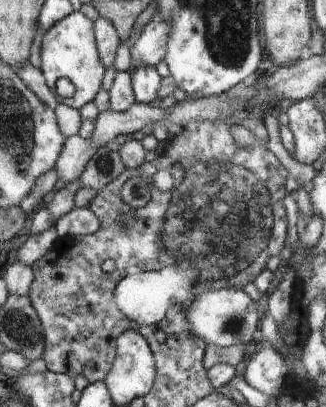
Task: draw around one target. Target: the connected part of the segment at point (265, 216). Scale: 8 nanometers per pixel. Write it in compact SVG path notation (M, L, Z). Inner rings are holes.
M248 117L244 121L230 121L230 120L216 120L216 121L201 121L201 122L190 122L187 123L183 128L183 131L177 137L172 139L167 139L168 146L164 149L164 153L158 156L152 162L144 162L140 167L137 168L124 168L124 171L116 178L113 179L108 185L105 185L97 194L93 197L92 203L89 205L90 208L100 220L100 229L96 233L84 236L82 239L82 245L78 247L68 247L64 253L68 253L70 265L62 265L58 267L58 251L56 251L56 259L50 263L50 253L46 253L37 262L34 262L32 268L37 272L37 281L29 287L28 297L31 304L36 310L37 316L41 321L41 326L44 332L44 351L41 357L46 361L46 367L51 372L57 374L68 374L70 377L76 378L77 375L84 375L88 379L88 383L93 384L94 382L102 382L108 375L110 368L112 367L115 353L116 353L116 322L118 320L118 315L116 314L116 309L114 307L114 295L115 287L118 285L119 281L126 277L128 274L135 274L141 271L150 271L153 269L162 269L162 267L182 267L182 269L188 269L188 275L190 279L188 280L190 285L186 287L188 293L191 297L184 291L184 295L180 297L182 301L182 306L176 307L176 311L184 311L186 315L189 310L185 306L188 301L196 298L200 294L204 294L209 290L219 290L220 288L234 288L237 290L243 290L244 286L249 281L254 281L255 277L266 268L266 262L272 256L280 256L280 251L284 247L284 241L286 240L287 232L287 219L286 219L286 208L282 204L282 199L285 195L288 195L286 191L286 180L290 179L290 174L288 170L280 164L280 160L266 148L266 143L268 141L268 132L266 131L266 126L264 126L264 121L260 117ZM232 126L244 126L250 129L250 131L255 135L258 144L252 145L250 148L240 148L239 145L233 140L232 134L229 129ZM140 176L143 177L149 184L151 189L150 200L144 206L134 206L131 203L126 203L126 200L122 197L118 197L118 193L123 191L123 184L132 177ZM126 224L127 230L124 232L121 227ZM106 259L112 259L116 264L114 271L112 273L106 273L102 271L102 263Z

